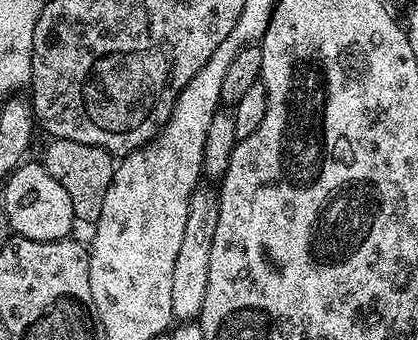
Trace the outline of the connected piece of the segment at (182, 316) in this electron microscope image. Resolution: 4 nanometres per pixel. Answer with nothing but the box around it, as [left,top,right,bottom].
[172,186,220,322]

